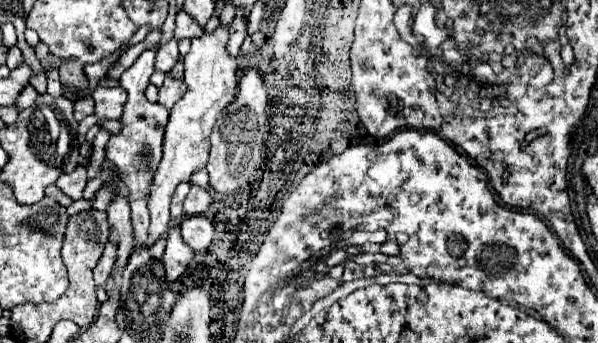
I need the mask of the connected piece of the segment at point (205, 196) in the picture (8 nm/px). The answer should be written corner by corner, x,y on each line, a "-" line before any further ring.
191,186
191,192
187,194
187,198
183,202
183,210
187,216
201,216
207,212
209,204
211,204
209,192
205,192
199,186

